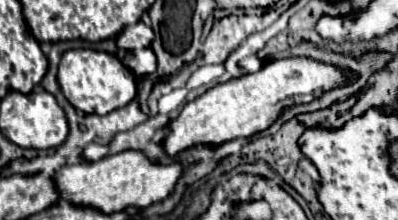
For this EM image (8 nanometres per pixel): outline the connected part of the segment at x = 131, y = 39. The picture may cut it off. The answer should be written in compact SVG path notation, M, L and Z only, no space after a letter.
M142 21L126 27L120 35L118 35L118 47L126 49L126 51L136 51L142 47L150 47L154 39L154 33L150 27L146 27Z

